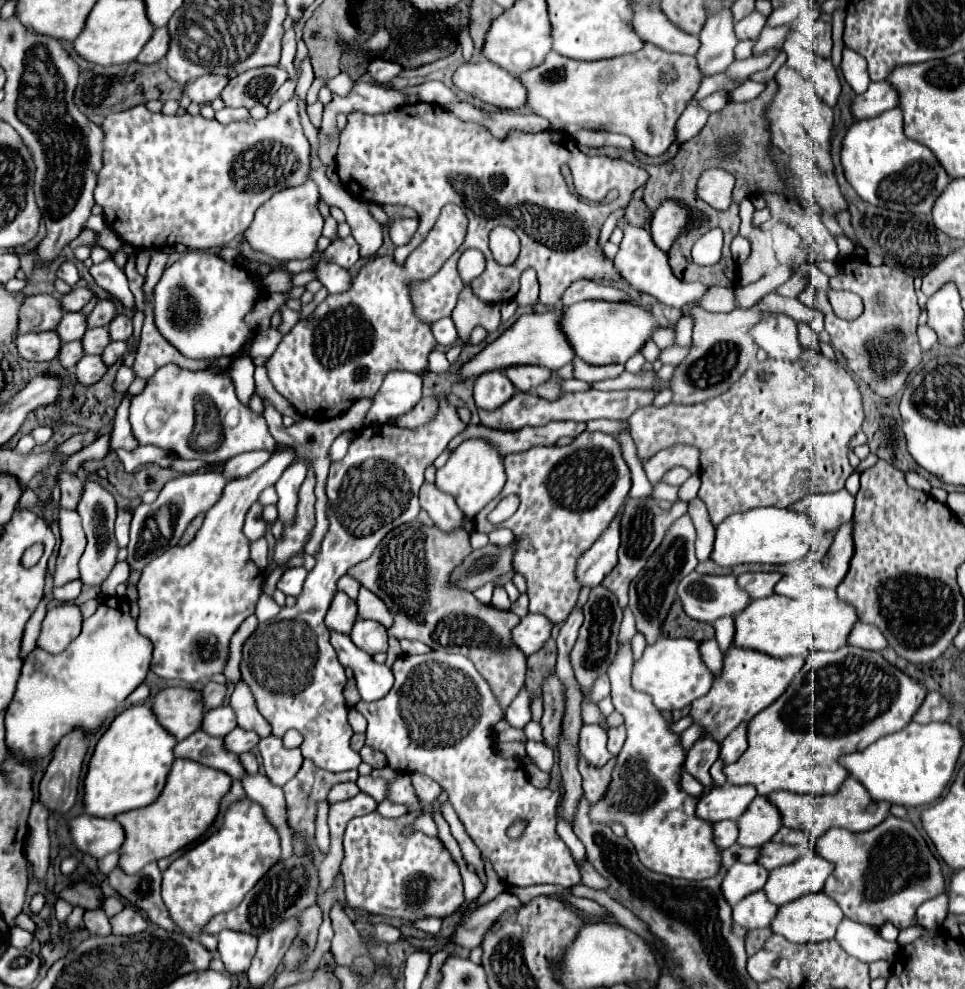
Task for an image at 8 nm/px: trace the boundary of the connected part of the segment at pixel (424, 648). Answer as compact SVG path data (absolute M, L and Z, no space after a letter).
M402 639L402 651L406 655L416 655L416 653L428 653L428 645L424 645L422 641L410 641L410 639Z

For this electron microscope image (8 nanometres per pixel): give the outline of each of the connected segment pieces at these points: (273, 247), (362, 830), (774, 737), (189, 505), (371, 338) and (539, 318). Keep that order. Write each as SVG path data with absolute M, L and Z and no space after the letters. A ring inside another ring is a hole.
M306 179L298 187L288 187L274 193L266 203L256 209L256 217L252 225L244 231L244 239L250 243L254 251L266 253L278 263L286 263L292 259L308 259L314 249L316 241L322 235L322 215L318 211L318 187L312 179Z
M378 811L356 817L348 823L344 835L344 893L350 909L364 909L384 917L398 917L404 921L416 921L424 917L448 917L464 905L464 887L458 863L438 837L412 833L404 837L400 831L404 825L416 821L416 813L406 813L396 819L384 819ZM408 887L416 887L418 895L414 903L408 901Z
M844 645L836 651L812 651L806 665L796 673L788 689L768 709L750 721L750 745L736 763L724 765L730 785L754 785L758 795L772 791L792 793L834 793L846 779L846 771L838 765L838 757L864 749L876 739L896 733L908 725L912 715L924 701L924 687L892 667L876 651L864 651Z
M268 451L240 453L225 463L221 473L220 471L208 471L208 473L180 475L178 479L172 479L164 485L164 489L160 491L158 499L152 505L140 503L134 509L132 525L130 525L130 545L128 545L128 559L126 559L130 563L130 567L142 571L150 559L154 559L160 553L164 553L166 549L174 547L178 543L178 539L182 537L184 529L188 527L188 523L218 503L218 499L222 497L222 489L230 479L252 473L252 469L260 467L268 457L270 457Z
M446 205L434 229L428 233L424 243L412 251L406 265L398 265L388 255L368 259L368 263L364 263L360 273L354 277L352 289L348 293L328 295L308 319L298 321L284 335L278 349L266 363L268 377L276 387L276 391L282 397L286 397L300 415L316 421L328 421L348 411L354 401L362 397L374 397L388 371L404 369L418 375L426 371L428 355L436 347L436 339L432 337L430 325L414 317L414 309L408 297L408 281L424 279L436 273L436 269L440 269L440 265L462 245L466 227L468 219L462 213L462 209L458 205Z
M560 311L522 315L496 341L492 341L478 355L474 355L468 363L464 363L458 369L458 379L468 381L470 377L478 377L488 371L504 371L514 365L542 365L552 371L564 367L566 363L570 363L574 359L574 353L572 353L572 347L568 345L568 341L564 341L564 333L558 331L558 323L560 323Z

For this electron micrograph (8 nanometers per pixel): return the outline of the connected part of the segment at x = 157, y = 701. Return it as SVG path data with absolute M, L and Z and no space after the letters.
M168 687L152 699L152 713L176 741L182 741L192 731L200 729L204 711L200 691L196 689Z

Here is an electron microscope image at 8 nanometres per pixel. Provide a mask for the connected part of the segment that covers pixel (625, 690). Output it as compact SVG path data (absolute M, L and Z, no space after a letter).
M620 643L616 657L608 665L612 683L612 703L624 715L628 737L616 757L612 785L604 801L590 807L590 817L598 823L622 823L626 837L634 845L644 867L688 881L704 881L720 871L720 849L712 843L712 825L692 817L698 799L680 789L680 769L684 767L686 751L678 743L678 735L670 733L668 721L656 711L646 693L636 693L630 685L632 647Z

